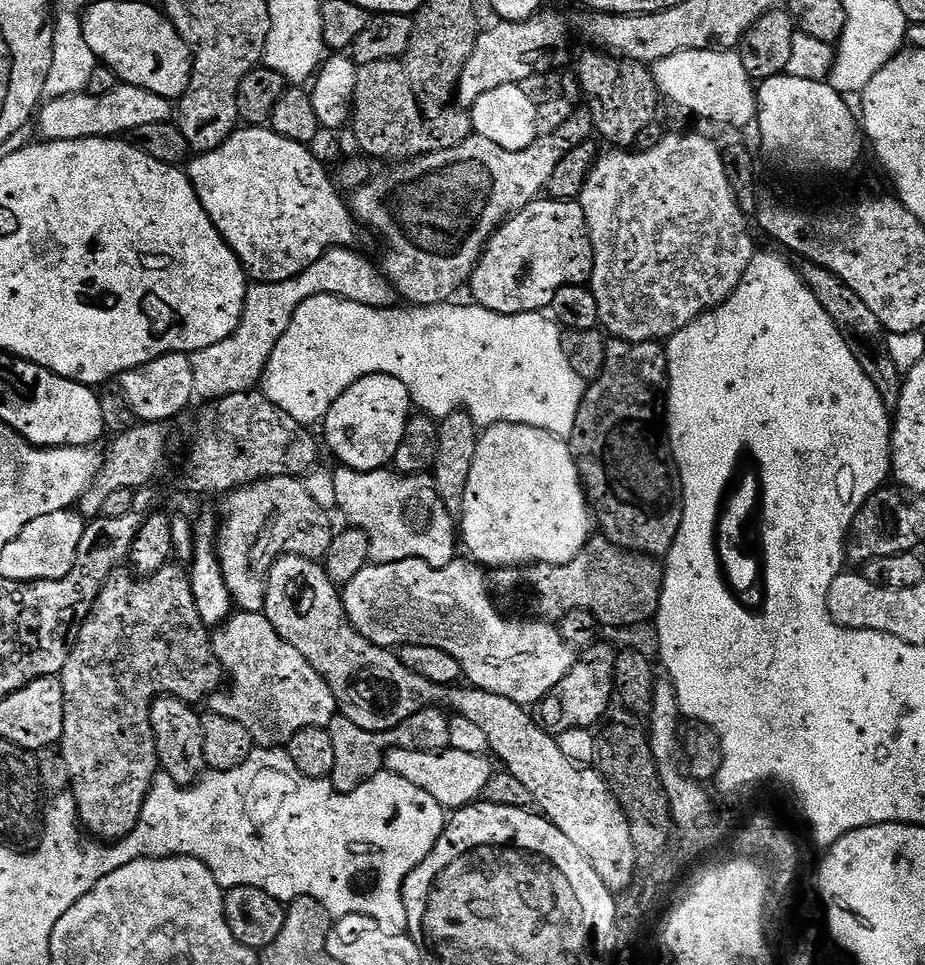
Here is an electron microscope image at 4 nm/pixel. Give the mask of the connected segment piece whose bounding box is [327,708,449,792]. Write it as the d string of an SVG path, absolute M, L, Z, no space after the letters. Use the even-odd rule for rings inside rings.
M427 708L394 726L388 732L361 732L342 715L335 715L328 724L330 742L334 742L334 770L330 777L332 784L338 792L353 792L360 784L365 784L371 776L377 776L384 768L384 758L391 748L401 748L402 750L414 750L415 752L443 752L448 748L448 721L449 717L439 708Z

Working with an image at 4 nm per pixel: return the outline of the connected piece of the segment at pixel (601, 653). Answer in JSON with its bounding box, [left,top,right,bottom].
[535,642,617,737]

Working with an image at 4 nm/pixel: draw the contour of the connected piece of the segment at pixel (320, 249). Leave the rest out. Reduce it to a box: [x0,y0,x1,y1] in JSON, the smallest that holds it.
[186,126,358,284]

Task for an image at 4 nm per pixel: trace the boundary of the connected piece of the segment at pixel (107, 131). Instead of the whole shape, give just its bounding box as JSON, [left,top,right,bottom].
[39,83,174,141]

